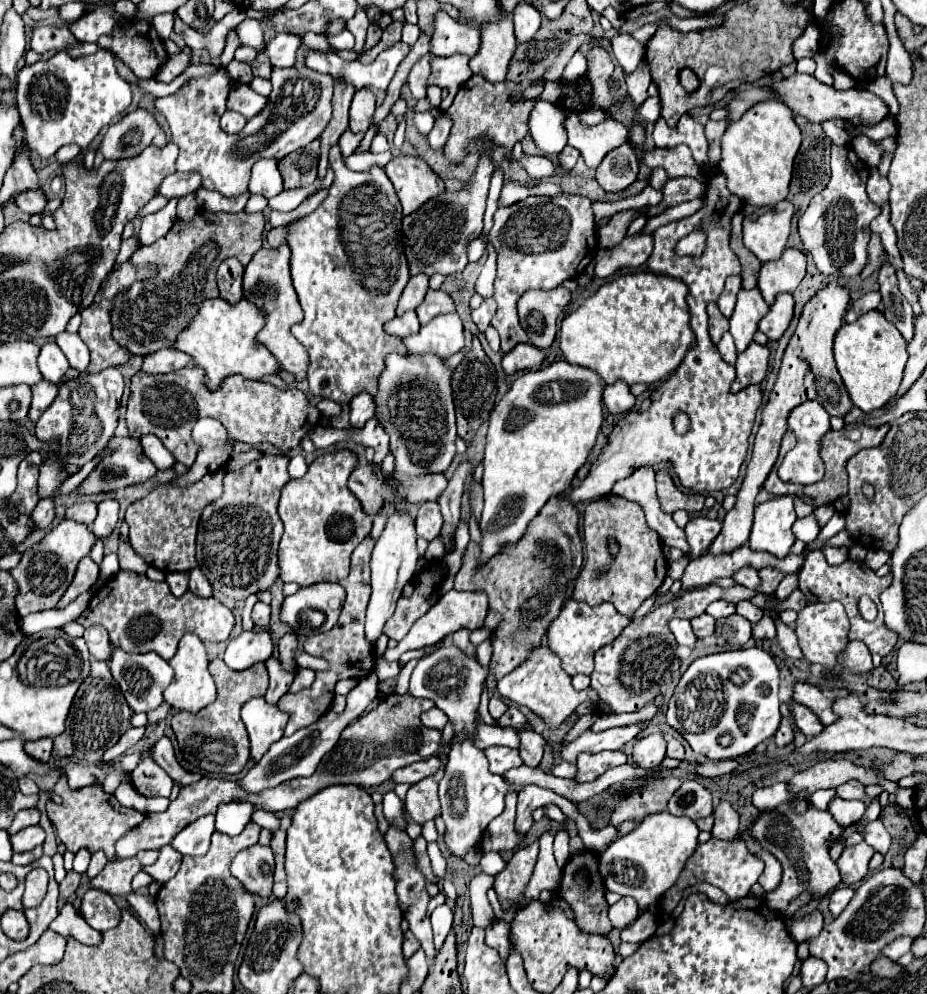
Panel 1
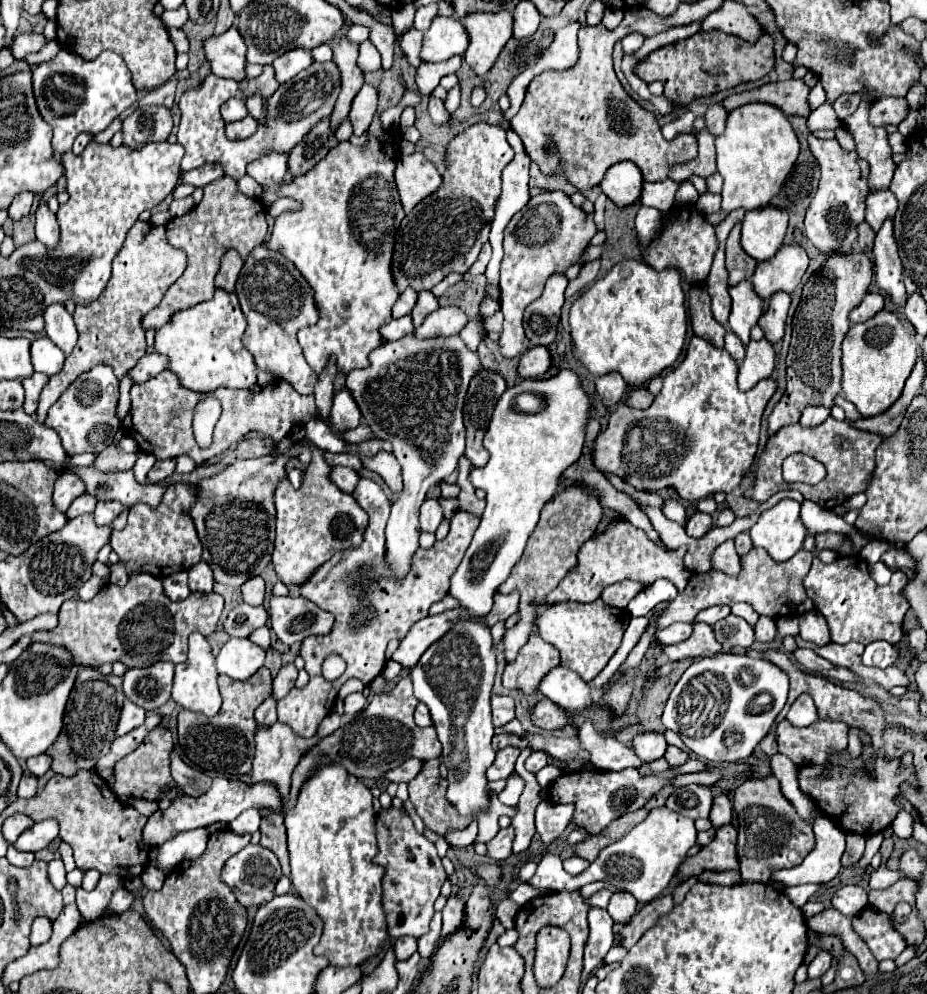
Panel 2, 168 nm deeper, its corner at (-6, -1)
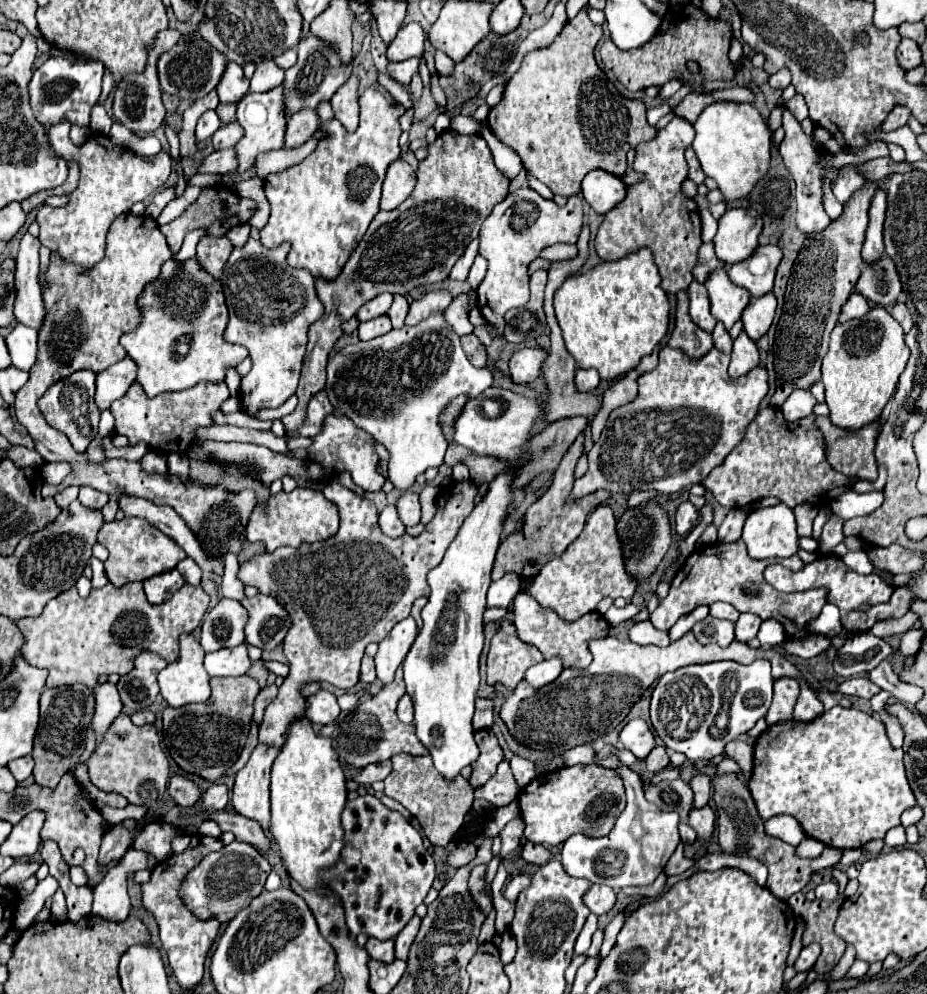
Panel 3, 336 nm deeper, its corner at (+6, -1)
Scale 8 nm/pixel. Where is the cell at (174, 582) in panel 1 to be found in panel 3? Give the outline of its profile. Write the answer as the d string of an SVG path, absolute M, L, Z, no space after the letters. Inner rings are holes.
M174 568L174 570L162 572L158 576L144 580L144 594L150 600L150 604L162 604L170 598L170 594L178 592L182 586L184 586L184 578Z

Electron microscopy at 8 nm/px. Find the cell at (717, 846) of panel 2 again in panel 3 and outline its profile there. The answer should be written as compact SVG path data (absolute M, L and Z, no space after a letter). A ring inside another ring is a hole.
M710 806L704 808L692 808L690 816L688 816L688 826L692 826L698 832L698 840L706 842L712 832L714 832L714 824L716 824L716 816L712 812Z

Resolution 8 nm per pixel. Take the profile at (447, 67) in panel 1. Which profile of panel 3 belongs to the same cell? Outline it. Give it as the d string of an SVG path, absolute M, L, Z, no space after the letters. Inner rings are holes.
M410 58L410 60L404 60L404 62L390 62L386 66L386 72L390 78L394 78L396 82L408 86L410 84L410 78L412 74L418 72L418 58Z

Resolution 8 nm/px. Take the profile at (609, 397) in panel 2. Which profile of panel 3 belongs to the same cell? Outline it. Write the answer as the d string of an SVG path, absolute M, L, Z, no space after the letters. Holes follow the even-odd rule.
M578 368L576 374L574 374L574 384L576 384L576 388L578 388L580 392L588 392L588 390L598 388L600 376L598 376L596 370L580 370L580 368Z

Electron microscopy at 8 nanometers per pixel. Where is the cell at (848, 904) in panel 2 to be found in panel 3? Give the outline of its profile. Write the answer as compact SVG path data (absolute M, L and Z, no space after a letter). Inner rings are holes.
M824 882L816 886L816 898L818 900L834 900L838 896L838 884L836 882Z

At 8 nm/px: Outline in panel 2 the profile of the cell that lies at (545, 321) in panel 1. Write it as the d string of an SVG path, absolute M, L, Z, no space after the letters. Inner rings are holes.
M554 274L548 278L544 294L534 300L524 312L524 332L532 344L550 346L558 334L560 308L564 304L564 290L568 286L566 276Z

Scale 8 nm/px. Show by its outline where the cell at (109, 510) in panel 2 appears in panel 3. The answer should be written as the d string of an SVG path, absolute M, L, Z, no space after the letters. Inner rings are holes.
M82 486L82 488L80 488L80 494L78 494L78 500L80 500L82 504L86 504L88 508L102 508L102 506L108 502L108 494L98 492L98 490L94 490L94 488Z

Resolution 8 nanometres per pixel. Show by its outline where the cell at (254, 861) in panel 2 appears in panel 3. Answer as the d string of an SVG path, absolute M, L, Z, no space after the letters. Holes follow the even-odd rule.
M234 840L222 850L204 856L200 864L196 864L194 870L188 872L186 880L182 882L180 896L182 902L190 908L190 912L194 912L194 916L198 916L200 920L208 920L210 916L214 916L220 924L226 924L264 890L268 874L268 860L262 854L258 854L258 850L250 844Z

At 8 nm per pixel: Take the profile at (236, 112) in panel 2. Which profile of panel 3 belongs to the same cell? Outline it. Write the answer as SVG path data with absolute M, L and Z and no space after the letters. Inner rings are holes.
M208 110L208 112L204 112L204 114L200 116L194 134L196 134L198 140L202 142L202 140L210 138L210 136L216 132L216 128L220 128L220 120L218 120L218 116L216 116L214 110Z

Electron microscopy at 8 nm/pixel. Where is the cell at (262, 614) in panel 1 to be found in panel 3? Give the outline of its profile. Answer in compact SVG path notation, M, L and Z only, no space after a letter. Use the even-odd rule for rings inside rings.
M222 598L202 622L202 646L206 652L232 648L244 642L244 626L248 620L246 608L238 600Z

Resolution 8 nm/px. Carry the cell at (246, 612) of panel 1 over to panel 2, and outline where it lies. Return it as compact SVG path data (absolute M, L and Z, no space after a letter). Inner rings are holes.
M267 626L258 628L258 630L256 630L254 634L250 634L248 638L250 638L252 642L256 642L258 646L262 646L264 650L266 650L266 648L271 645L271 633Z

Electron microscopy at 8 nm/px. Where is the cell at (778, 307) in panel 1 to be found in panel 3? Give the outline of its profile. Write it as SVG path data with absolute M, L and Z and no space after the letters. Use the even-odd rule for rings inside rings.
M774 294L752 298L750 304L746 306L746 310L742 312L742 324L744 324L746 334L752 340L758 340L760 336L764 336L774 320L774 312L776 312Z

